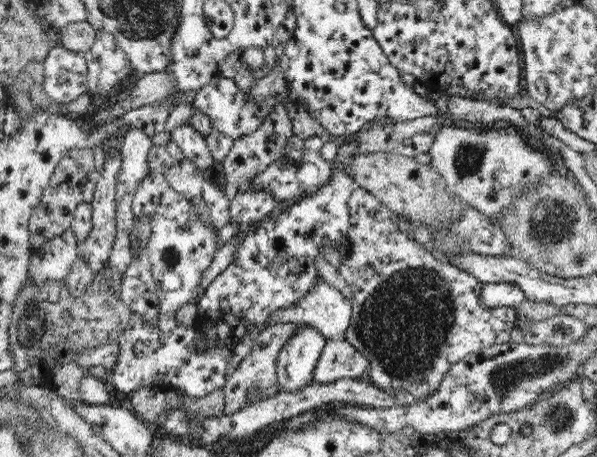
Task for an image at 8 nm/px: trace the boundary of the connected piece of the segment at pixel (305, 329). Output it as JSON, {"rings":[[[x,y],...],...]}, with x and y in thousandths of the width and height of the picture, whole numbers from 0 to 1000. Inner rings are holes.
{"rings":[[[499,709],[464,783],[462,834],[471,851],[492,856],[519,840],[548,746],[523,711]]]}

